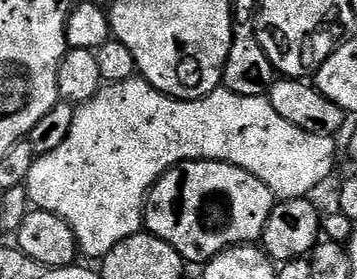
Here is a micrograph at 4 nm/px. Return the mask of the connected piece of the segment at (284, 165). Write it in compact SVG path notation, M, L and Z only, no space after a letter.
M135 75L129 77L127 81L112 81L103 84L94 97L75 108L72 129L68 131L68 137L54 151L48 151L48 155L43 157L35 156L32 163L32 171L28 171L25 187L33 208L60 215L60 219L64 219L64 223L68 223L68 227L72 227L83 258L95 257L95 259L101 259L108 255L108 251L112 251L112 247L116 247L116 243L143 232L146 198L151 187L156 184L162 174L173 169L176 165L181 165L183 161L223 161L229 165L235 165L252 175L256 175L256 179L260 179L274 192L275 198L291 201L297 197L309 198L311 196L310 192L317 185L322 185L329 179L330 172L334 169L334 156L338 153L337 147L334 146L334 141L335 138L333 136L325 133L304 131L300 127L296 127L296 123L288 123L288 119L281 117L272 108L272 103L266 97L241 97L232 92L231 89L220 87L216 91L209 93L208 96L201 97L195 101L181 101L179 97L169 97L167 93L162 93L159 89L153 89L145 79Z

